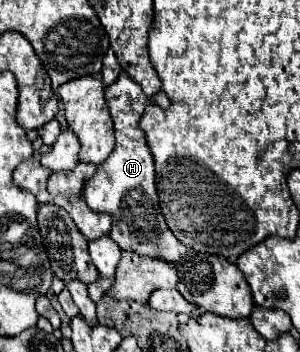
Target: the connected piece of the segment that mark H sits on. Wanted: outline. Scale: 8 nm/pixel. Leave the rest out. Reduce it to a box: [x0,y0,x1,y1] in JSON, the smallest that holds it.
[83,72,189,266]

